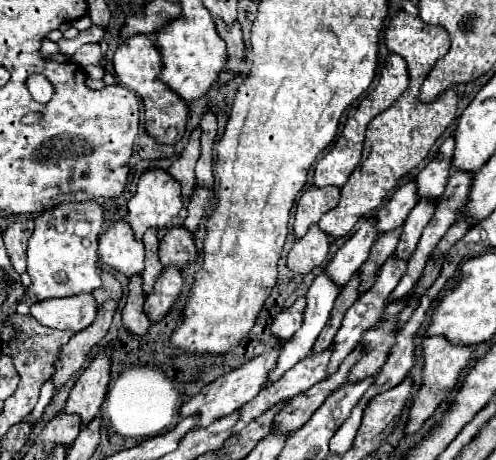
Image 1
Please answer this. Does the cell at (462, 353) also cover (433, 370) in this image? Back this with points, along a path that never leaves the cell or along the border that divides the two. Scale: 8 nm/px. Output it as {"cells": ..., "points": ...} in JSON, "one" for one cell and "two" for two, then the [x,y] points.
{"cells":"one","points":[[449,369]]}

